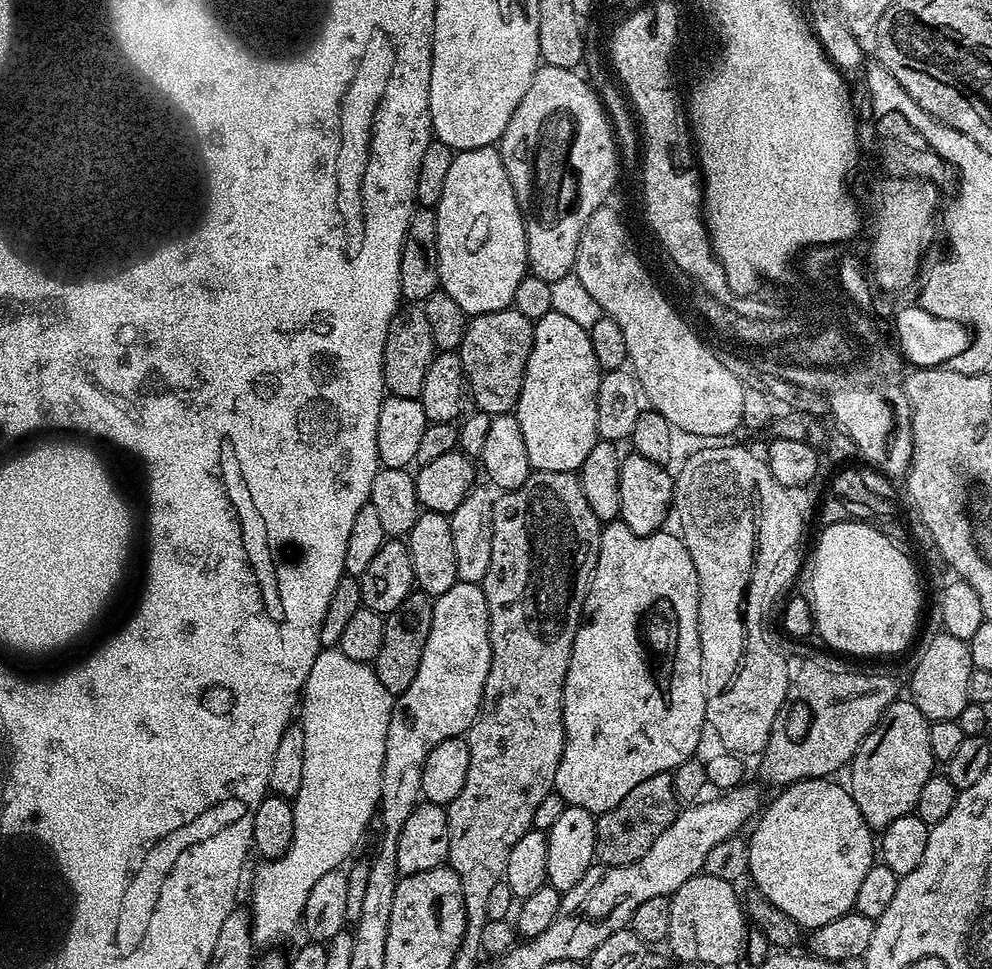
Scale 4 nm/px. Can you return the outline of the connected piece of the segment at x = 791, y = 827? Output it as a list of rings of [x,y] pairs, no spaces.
[[[821,778],[799,780],[781,787],[769,804],[767,801],[755,821],[756,829],[747,837],[748,876],[756,883],[753,884],[755,891],[774,902],[782,914],[790,914],[793,922],[804,930],[826,926],[826,922],[834,922],[834,918],[855,909],[862,878],[866,878],[878,852],[873,829],[862,818],[862,810],[858,810],[851,791],[836,782]]]

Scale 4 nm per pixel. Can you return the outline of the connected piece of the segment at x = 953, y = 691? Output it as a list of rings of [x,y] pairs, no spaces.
[[[940,630],[937,636],[928,640],[928,645],[920,652],[916,665],[912,668],[912,703],[922,710],[922,714],[929,722],[933,720],[956,720],[962,710],[968,705],[968,691],[970,690],[970,674],[972,673],[972,659],[968,649],[968,641],[954,638],[954,634]]]

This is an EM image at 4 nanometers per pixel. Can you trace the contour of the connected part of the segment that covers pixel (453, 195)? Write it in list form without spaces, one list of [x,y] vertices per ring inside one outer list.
[[[496,146],[486,148],[466,148],[457,151],[450,162],[450,171],[446,173],[446,187],[442,190],[442,198],[435,206],[436,221],[438,222],[438,234],[436,235],[436,265],[440,271],[440,288],[462,306],[465,316],[471,318],[478,315],[490,314],[491,312],[502,311],[505,308],[513,307],[512,299],[518,290],[518,282],[529,275],[528,247],[526,246],[526,230],[524,229],[524,215],[514,194],[514,186],[506,174],[506,166],[500,157],[500,149]]]

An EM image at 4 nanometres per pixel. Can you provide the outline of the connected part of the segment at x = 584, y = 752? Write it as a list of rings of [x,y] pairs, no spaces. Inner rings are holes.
[[[621,519],[605,523],[601,527],[598,562],[592,572],[592,581],[588,584],[582,619],[574,634],[570,666],[566,670],[564,683],[564,753],[558,766],[554,790],[563,798],[565,805],[584,808],[593,814],[608,812],[614,806],[618,806],[618,802],[622,802],[622,798],[626,798],[626,794],[630,794],[630,790],[634,790],[638,782],[646,782],[646,778],[654,778],[654,774],[671,773],[679,764],[697,755],[696,747],[700,744],[700,731],[705,731],[706,728],[704,675],[700,673],[702,650],[698,630],[699,605],[698,574],[679,535],[671,536],[668,530],[661,530],[649,536],[639,536],[629,530]]]

